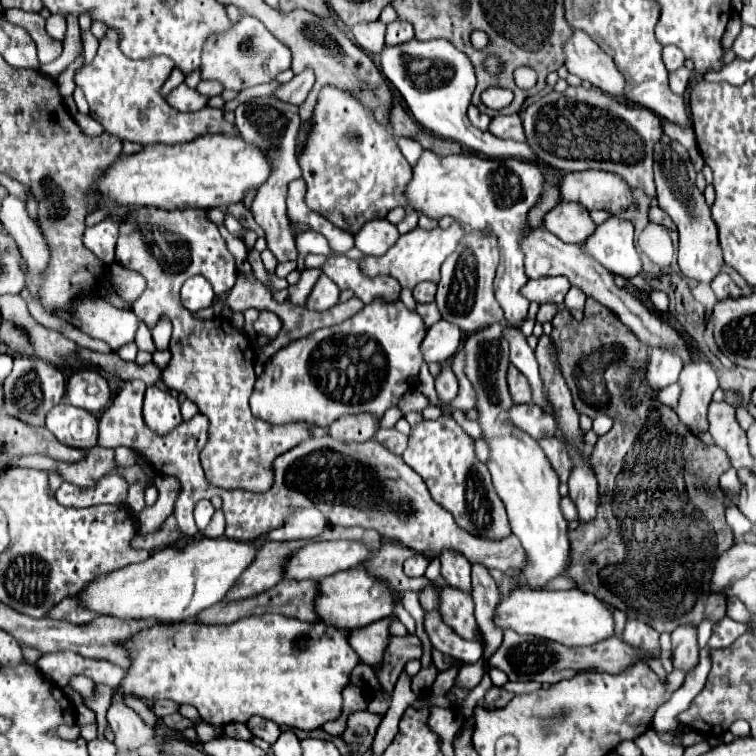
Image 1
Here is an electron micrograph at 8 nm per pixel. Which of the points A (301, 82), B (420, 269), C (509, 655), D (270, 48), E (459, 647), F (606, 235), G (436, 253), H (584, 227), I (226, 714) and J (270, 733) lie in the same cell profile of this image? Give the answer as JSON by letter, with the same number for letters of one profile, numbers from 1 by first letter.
{"A":1,"B":2,"C":3,"D":4,"E":5,"F":6,"G":2,"H":7,"I":8,"J":9}

